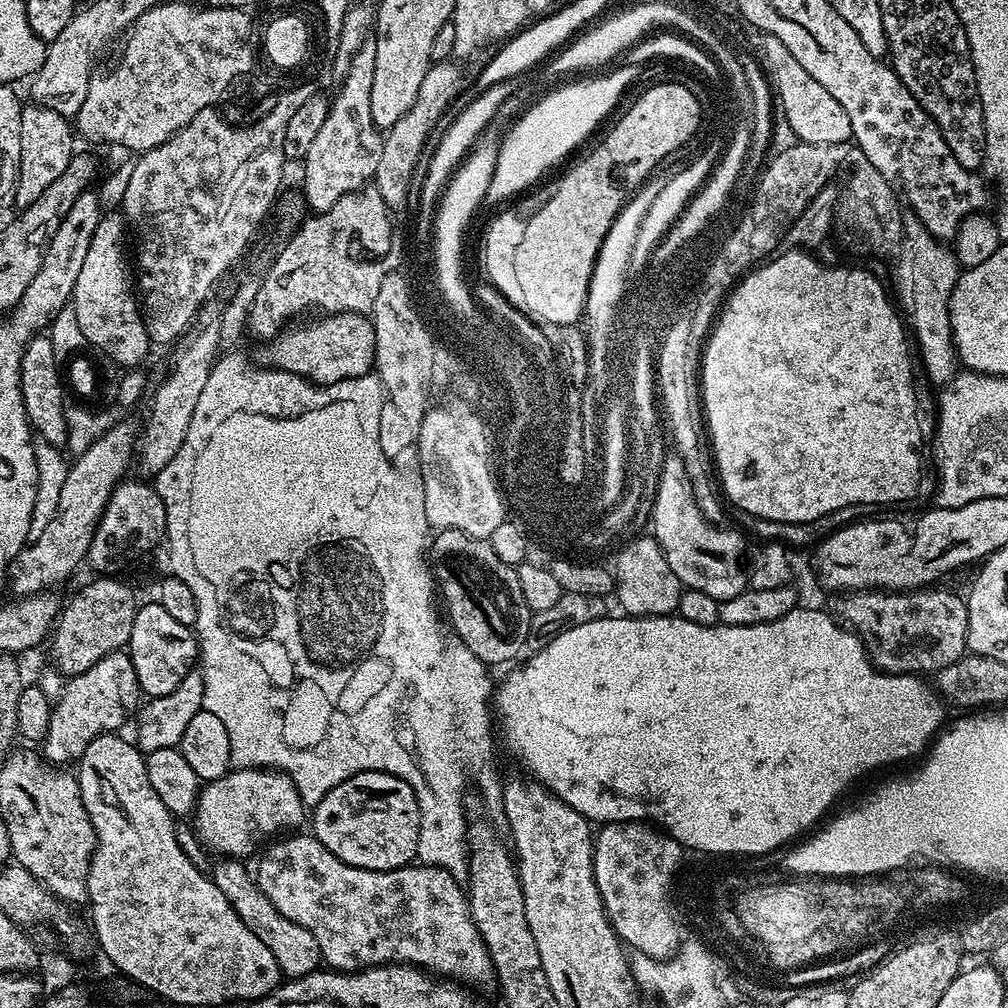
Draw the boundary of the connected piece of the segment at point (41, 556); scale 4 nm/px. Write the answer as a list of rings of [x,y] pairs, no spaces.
[[[113,423],[85,452],[71,461],[54,518],[50,518],[38,539],[24,545],[10,565],[13,597],[39,596],[41,592],[56,590],[79,564],[85,563],[98,522],[110,502],[110,494],[125,479],[124,471],[131,460],[133,463],[137,444],[137,425],[135,428],[132,424]]]

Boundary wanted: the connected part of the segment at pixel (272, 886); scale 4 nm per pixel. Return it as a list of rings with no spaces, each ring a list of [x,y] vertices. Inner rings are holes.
[[[300,834],[277,839],[271,845],[273,848],[254,868],[254,879],[278,914],[290,918],[290,922],[298,922],[298,926],[306,926],[306,930],[314,934],[321,961],[329,969],[359,972],[362,968],[379,968],[387,963],[411,964],[433,977],[473,989],[484,988],[496,980],[496,968],[492,965],[486,942],[482,942],[482,934],[478,934],[478,926],[474,926],[465,889],[457,877],[444,868],[431,868],[419,862],[385,872],[355,868],[330,854],[315,836],[296,835]]]

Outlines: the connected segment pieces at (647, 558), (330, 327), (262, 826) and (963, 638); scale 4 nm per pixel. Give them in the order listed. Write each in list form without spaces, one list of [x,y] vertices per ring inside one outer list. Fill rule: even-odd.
[[[641,534],[635,540],[627,541],[624,549],[616,556],[614,567],[614,596],[620,599],[620,604],[629,616],[671,616],[679,609],[682,585],[680,579],[670,570],[670,562],[666,562],[666,554],[658,546],[651,535]]]
[[[358,312],[324,314],[305,328],[285,327],[267,341],[267,367],[293,372],[317,386],[369,375],[376,363],[376,331],[371,319]]]
[[[237,768],[201,787],[195,816],[196,832],[210,851],[220,852],[216,854],[224,858],[245,858],[263,840],[271,841],[289,830],[299,829],[296,827],[306,820],[306,805],[288,773],[267,768]]]
[[[928,586],[923,590],[896,590],[889,594],[884,590],[844,590],[832,600],[832,608],[830,612],[833,617],[839,618],[851,631],[859,636],[860,641],[864,644],[865,650],[868,652],[868,659],[881,672],[895,672],[897,674],[935,674],[940,668],[950,666],[956,660],[965,655],[968,647],[968,606],[963,595],[955,596],[952,592],[947,592],[941,586]]]

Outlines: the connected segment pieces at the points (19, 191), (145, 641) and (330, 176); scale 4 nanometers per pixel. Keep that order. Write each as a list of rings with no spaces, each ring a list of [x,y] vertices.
[[[33,102],[25,103],[21,107],[20,173],[16,176],[16,187],[14,189],[14,200],[17,200],[17,205],[32,204],[34,198],[38,198],[38,194],[42,194],[46,190],[46,186],[50,186],[50,182],[54,182],[54,178],[58,178],[58,174],[62,174],[62,170],[66,170],[66,166],[70,166],[74,155],[72,136],[74,137],[74,128],[70,123],[69,117],[55,113],[54,110],[47,109],[46,106]]]
[[[159,602],[141,603],[136,610],[134,630],[130,630],[128,657],[132,659],[134,674],[138,674],[140,691],[145,697],[165,696],[186,678],[198,664],[198,637],[189,625],[178,622]]]
[[[365,46],[355,52],[348,71],[343,73],[340,89],[336,97],[331,97],[328,106],[328,117],[322,122],[322,130],[310,150],[304,155],[304,192],[302,199],[313,213],[319,214],[330,210],[338,198],[351,192],[361,191],[375,177],[378,170],[378,158],[382,154],[381,129],[376,127],[370,114],[370,90],[374,86],[375,47]]]

